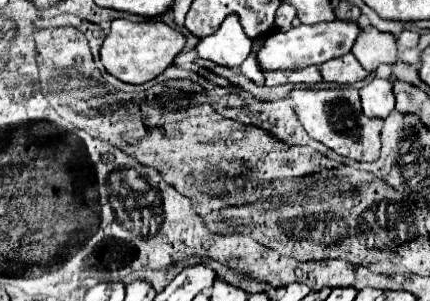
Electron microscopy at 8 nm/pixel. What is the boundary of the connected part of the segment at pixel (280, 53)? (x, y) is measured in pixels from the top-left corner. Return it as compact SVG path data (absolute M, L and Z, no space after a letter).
M323 22L323 24L301 24L299 28L291 28L287 32L273 32L267 36L257 50L257 64L261 72L273 72L273 70L299 70L311 64L323 64L331 58L339 58L347 52L351 52L351 46L355 38L359 36L359 26L355 22Z

